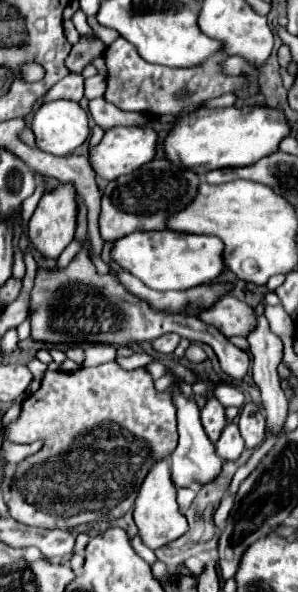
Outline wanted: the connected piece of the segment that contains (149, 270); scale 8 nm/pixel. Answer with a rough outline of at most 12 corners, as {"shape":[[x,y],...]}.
{"shape":[[136,231],[112,259],[156,291],[212,285],[212,235]]}

